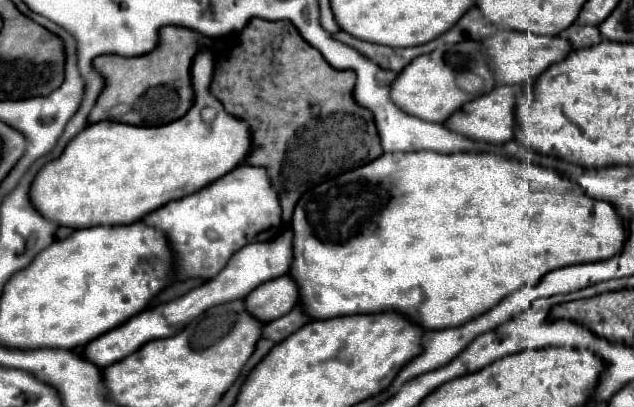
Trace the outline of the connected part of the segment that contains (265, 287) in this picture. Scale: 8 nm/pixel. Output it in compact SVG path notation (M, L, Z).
M290 274L270 280L246 296L250 314L262 322L272 322L288 314L298 304L298 300L298 284Z

